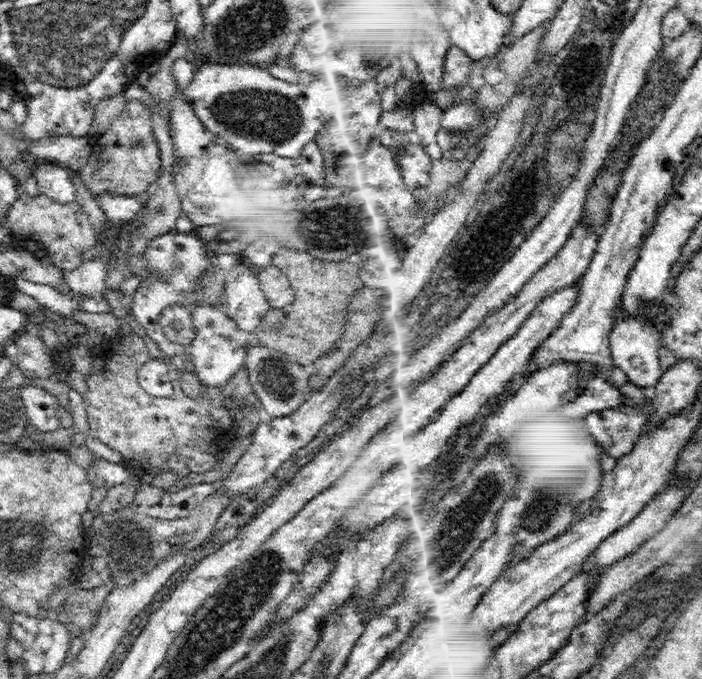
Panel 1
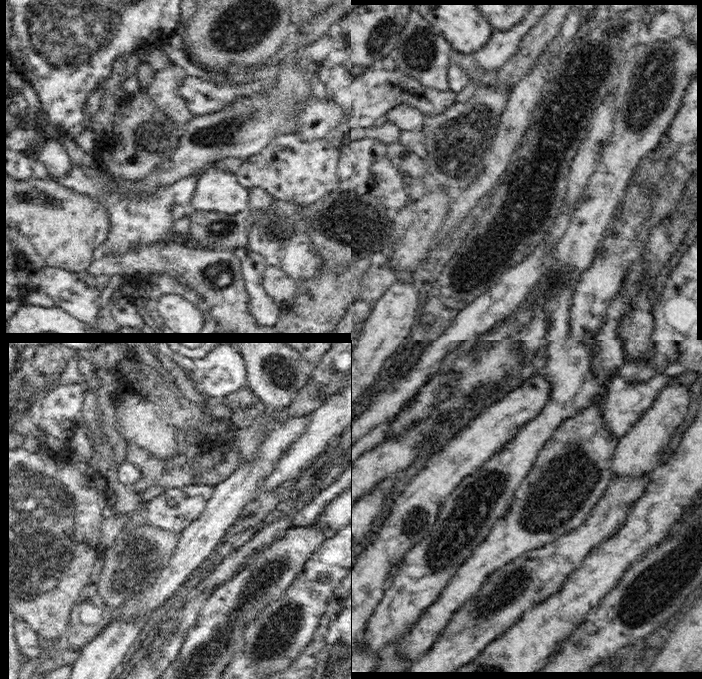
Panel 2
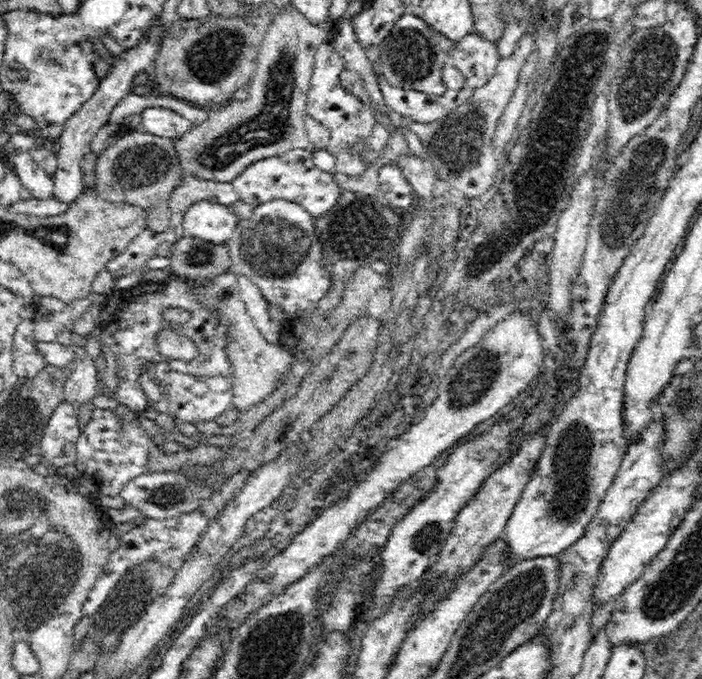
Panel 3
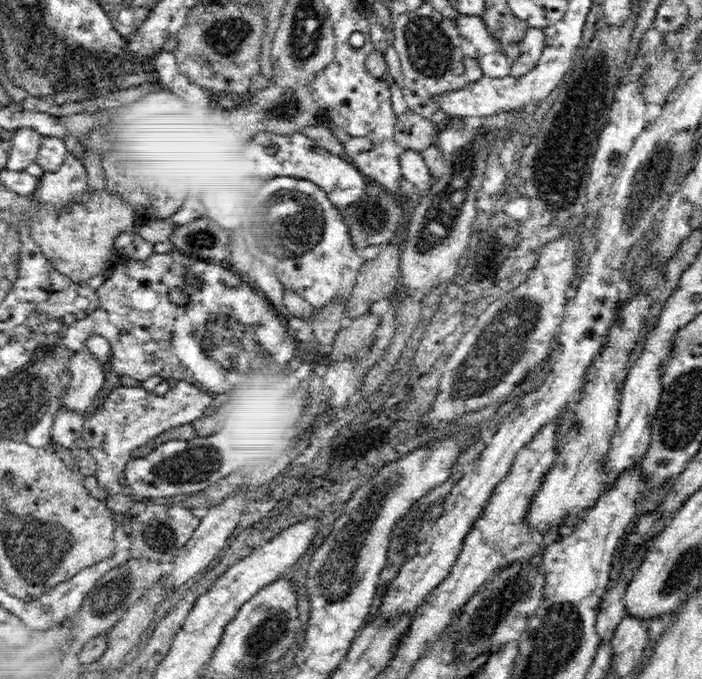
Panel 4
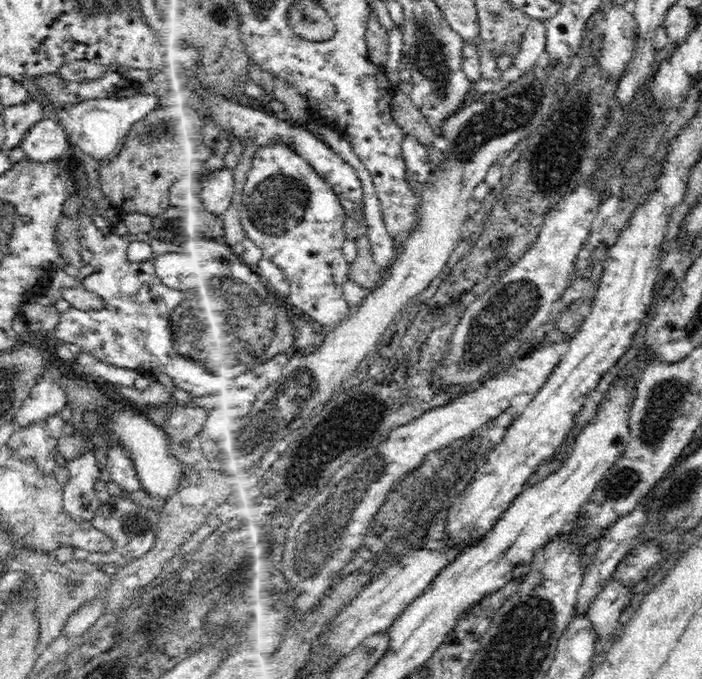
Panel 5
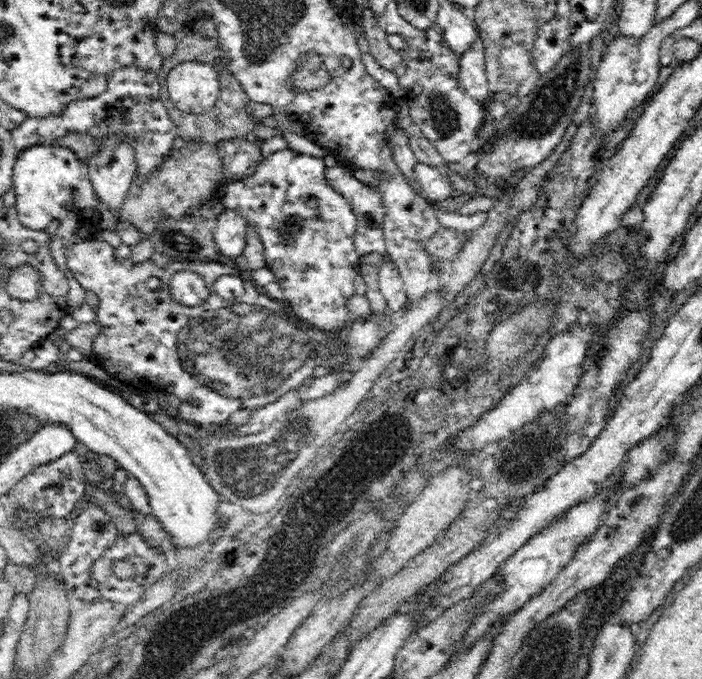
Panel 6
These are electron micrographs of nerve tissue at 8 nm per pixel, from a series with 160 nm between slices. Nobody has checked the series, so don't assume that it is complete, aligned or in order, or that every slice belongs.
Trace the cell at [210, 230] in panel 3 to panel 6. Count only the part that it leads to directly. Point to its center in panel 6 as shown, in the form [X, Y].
[230, 229]

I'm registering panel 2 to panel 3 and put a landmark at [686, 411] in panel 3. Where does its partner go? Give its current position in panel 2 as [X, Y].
[683, 413]

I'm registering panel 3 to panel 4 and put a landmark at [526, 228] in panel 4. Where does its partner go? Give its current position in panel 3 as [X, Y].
[516, 239]

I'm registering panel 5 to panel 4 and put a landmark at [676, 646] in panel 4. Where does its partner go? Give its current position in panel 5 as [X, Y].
[642, 647]

